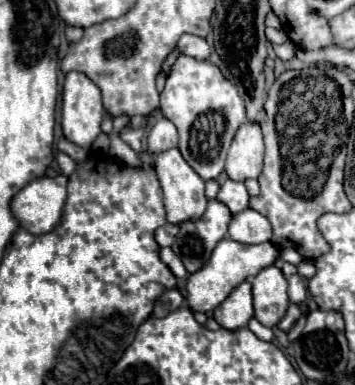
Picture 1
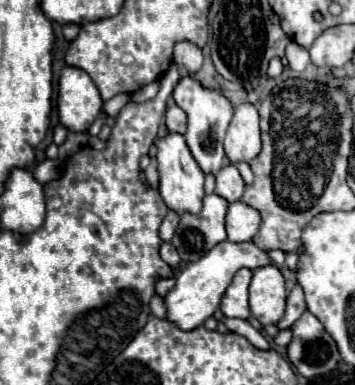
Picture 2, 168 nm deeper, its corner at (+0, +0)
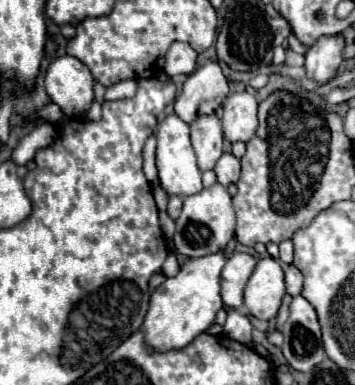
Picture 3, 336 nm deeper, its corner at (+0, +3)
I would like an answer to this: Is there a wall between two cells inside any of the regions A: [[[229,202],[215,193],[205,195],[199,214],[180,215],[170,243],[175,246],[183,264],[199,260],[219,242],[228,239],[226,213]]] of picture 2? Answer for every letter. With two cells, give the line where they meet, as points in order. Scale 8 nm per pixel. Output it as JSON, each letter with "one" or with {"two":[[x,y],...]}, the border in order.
{"A":"one"}

